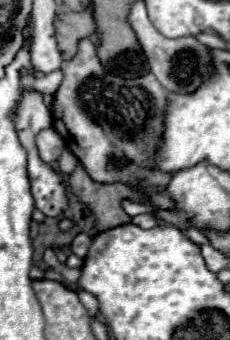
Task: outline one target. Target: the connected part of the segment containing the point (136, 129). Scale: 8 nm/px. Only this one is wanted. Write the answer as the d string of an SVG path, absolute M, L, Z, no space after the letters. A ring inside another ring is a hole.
M82 39L78 53L62 61L62 73L64 79L52 101L52 127L94 181L136 183L140 177L138 171L152 167L154 153L162 143L166 89L152 73L138 79L120 79L104 71L90 39ZM110 157L126 157L132 163L120 171L108 171L106 163Z

